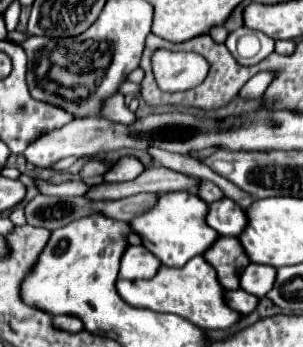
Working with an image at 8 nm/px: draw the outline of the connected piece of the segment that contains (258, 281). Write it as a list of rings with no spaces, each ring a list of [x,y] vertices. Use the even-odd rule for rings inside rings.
[[[248,264],[240,274],[240,288],[262,298],[270,292],[274,278],[276,278],[276,268],[262,264]]]

